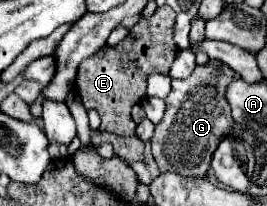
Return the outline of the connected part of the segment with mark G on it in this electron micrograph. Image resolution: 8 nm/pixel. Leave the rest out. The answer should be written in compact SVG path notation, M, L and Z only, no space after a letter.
M210 62L208 66L196 66L196 70L186 80L172 80L172 92L166 98L164 120L156 126L154 138L150 140L152 156L154 156L160 172L176 172L176 174L184 174L184 176L206 176L218 142L222 138L226 138L234 126L234 120L230 116L230 106L224 98L224 90L230 82L238 80L238 74L234 70L230 70L228 66L222 66L222 64L212 66L212 64L214 62Z

